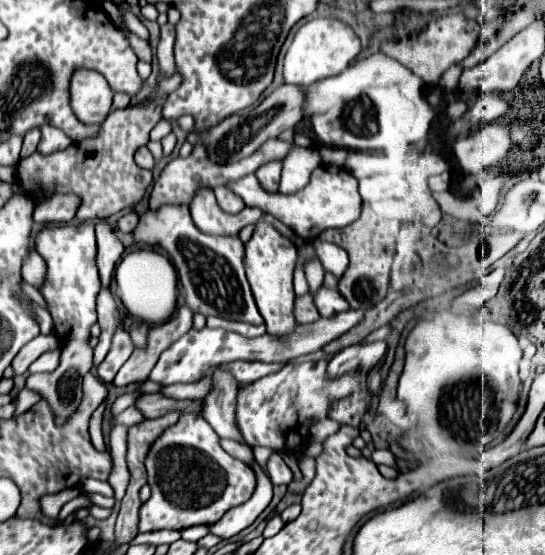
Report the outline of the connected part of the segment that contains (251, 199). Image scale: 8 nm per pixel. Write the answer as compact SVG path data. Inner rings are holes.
M328 164L318 166L310 176L308 186L294 194L278 194L278 192L268 194L262 190L254 174L244 176L242 180L230 182L226 184L226 188L232 188L236 194L240 194L246 204L258 204L260 210L270 212L274 218L286 224L302 240L314 240L318 238L320 232L328 228L344 228L352 224L360 216L360 204L362 204L356 178L346 168L328 166Z

